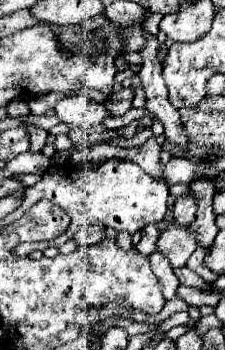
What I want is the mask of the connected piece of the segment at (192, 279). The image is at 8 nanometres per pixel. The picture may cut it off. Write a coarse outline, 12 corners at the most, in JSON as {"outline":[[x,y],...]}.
{"outline":[[187,266],[173,270],[183,286],[193,286],[199,290],[205,280],[191,272]]}

